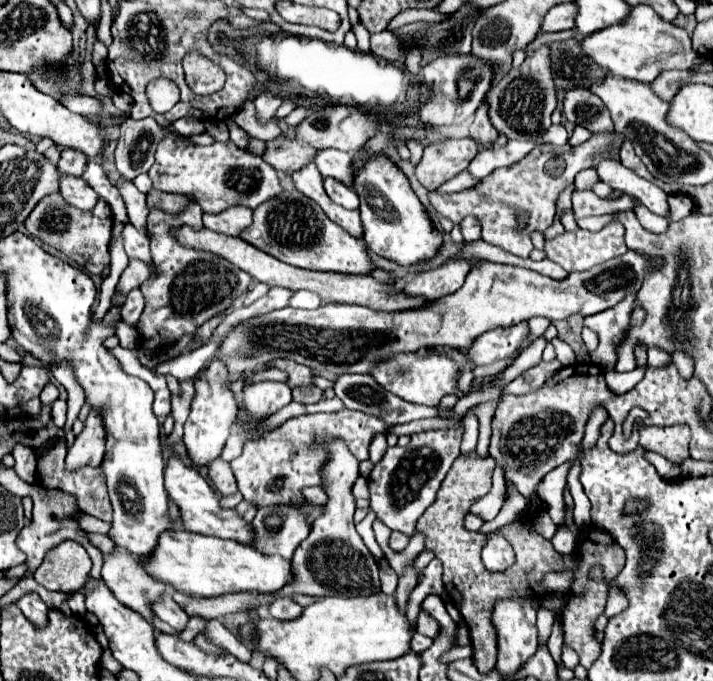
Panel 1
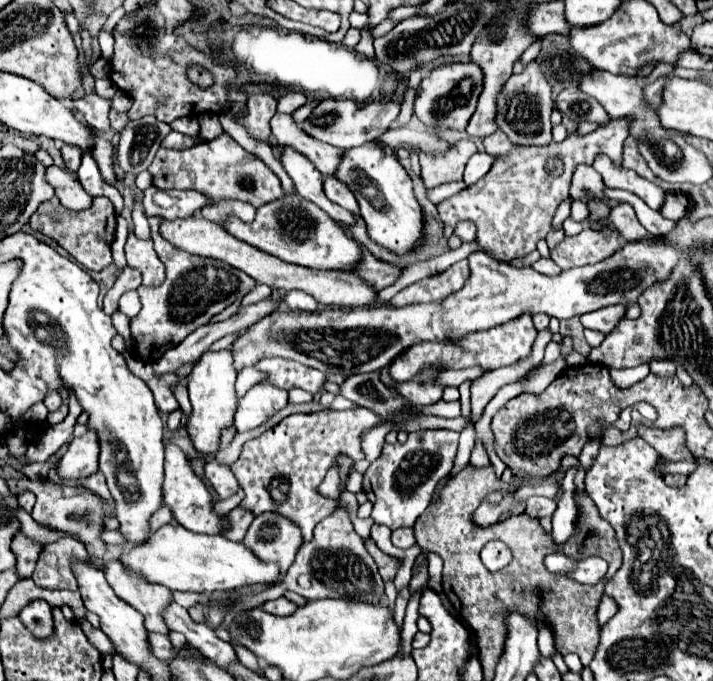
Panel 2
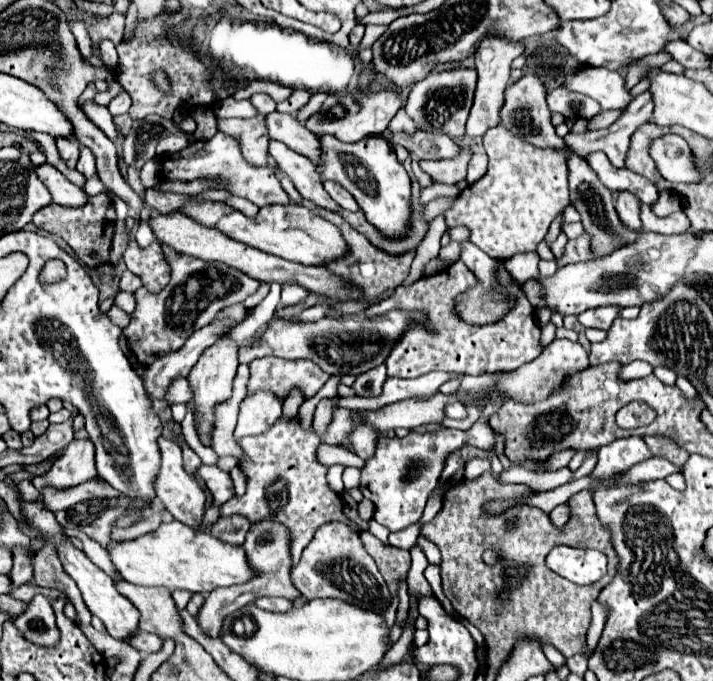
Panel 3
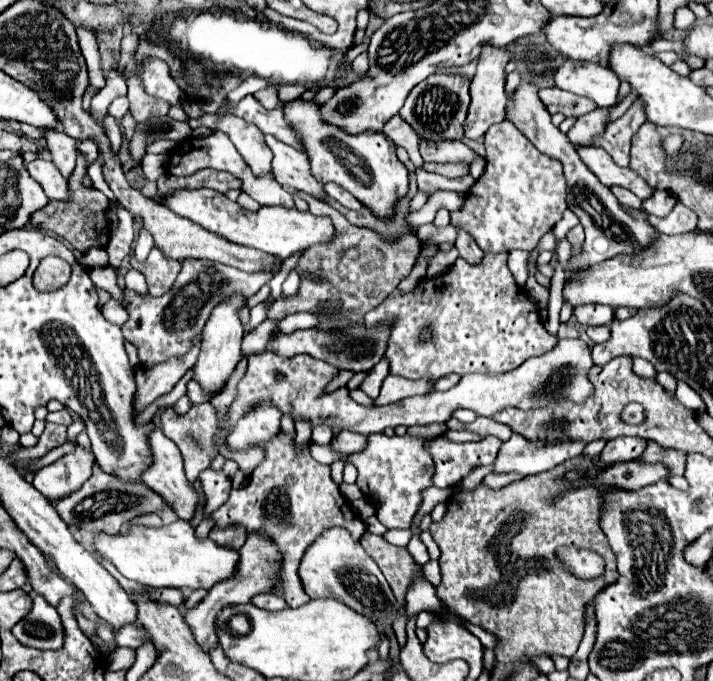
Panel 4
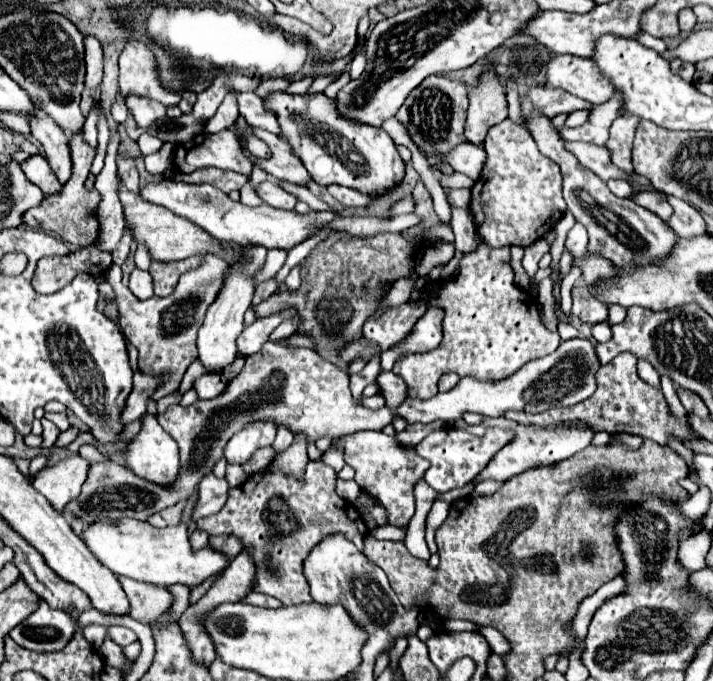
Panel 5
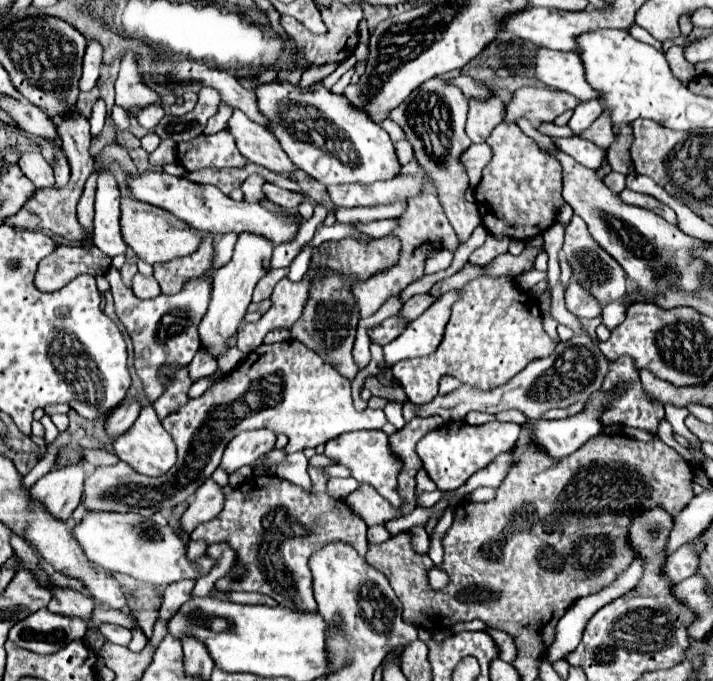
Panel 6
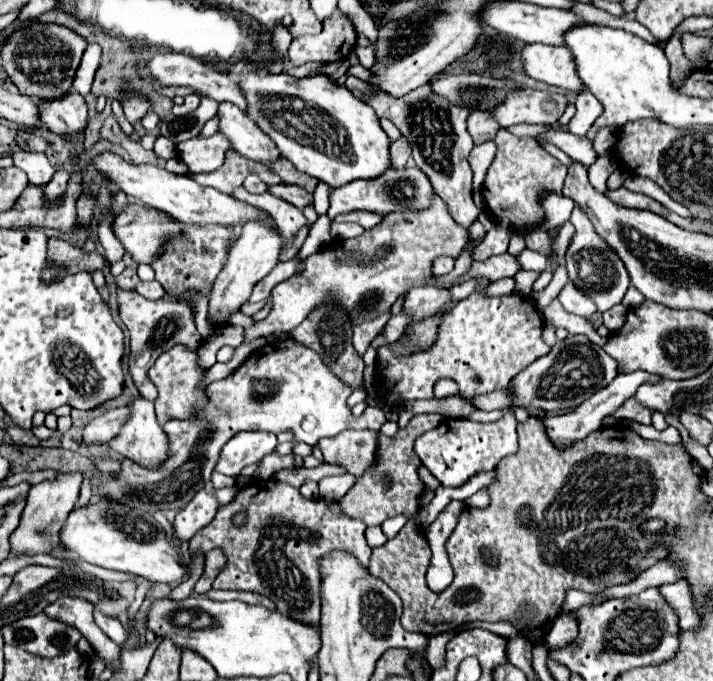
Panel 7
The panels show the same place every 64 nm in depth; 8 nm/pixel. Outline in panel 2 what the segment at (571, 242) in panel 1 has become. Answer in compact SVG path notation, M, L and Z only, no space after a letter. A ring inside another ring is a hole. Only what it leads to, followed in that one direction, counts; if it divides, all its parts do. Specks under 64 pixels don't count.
M591 228L584 229L576 236L566 236L556 248L550 250L550 258L562 268L576 268L596 264L606 260L622 248L620 232L614 228L604 228L596 232Z

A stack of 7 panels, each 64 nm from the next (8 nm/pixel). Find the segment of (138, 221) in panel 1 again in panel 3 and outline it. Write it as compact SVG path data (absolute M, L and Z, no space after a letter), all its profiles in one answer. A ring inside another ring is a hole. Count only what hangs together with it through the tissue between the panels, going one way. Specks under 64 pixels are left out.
M144 220L138 222L138 228L136 228L136 232L134 232L134 238L136 238L136 242L138 242L142 248L146 248L148 244L152 244L152 242L156 240L156 238L154 238L154 232L152 232L152 228L150 228L150 224L144 222Z

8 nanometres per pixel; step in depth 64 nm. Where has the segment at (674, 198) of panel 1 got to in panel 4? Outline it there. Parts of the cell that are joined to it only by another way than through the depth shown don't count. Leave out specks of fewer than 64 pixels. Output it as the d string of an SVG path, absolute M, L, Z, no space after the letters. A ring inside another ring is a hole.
M656 190L654 196L650 200L644 200L642 202L642 208L648 212L648 214L654 214L654 216L668 216L674 208L674 196L670 192L660 192Z

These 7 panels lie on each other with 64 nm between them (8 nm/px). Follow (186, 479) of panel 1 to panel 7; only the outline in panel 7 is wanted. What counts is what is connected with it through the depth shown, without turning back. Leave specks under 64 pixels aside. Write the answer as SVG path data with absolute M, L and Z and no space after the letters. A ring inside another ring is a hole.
M136 398L130 404L130 412L132 416L120 434L110 440L110 448L140 466L158 470L168 460L168 436L156 422L154 404Z

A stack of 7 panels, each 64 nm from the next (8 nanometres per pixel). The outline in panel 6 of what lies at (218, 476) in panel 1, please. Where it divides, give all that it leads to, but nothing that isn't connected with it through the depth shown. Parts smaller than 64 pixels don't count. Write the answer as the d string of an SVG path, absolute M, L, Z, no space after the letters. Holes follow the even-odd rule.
M208 478L192 496L188 510L182 516L182 530L192 532L198 524L216 518L224 508L224 492L222 488Z

